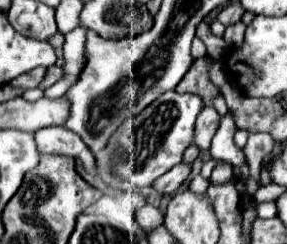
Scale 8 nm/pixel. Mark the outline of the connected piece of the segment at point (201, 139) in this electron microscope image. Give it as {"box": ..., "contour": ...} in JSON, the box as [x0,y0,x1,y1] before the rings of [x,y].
{"box":[195,106,219,150],"contour":[[[203,106],[205,110],[199,112],[197,116],[197,122],[195,122],[195,144],[201,148],[201,150],[209,150],[211,146],[211,140],[219,128],[219,114],[213,106]]]}

